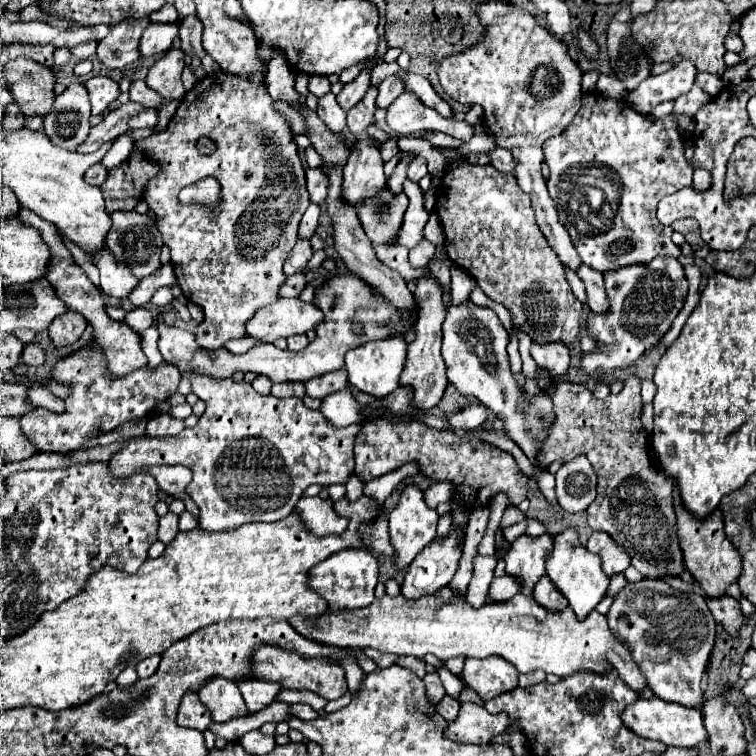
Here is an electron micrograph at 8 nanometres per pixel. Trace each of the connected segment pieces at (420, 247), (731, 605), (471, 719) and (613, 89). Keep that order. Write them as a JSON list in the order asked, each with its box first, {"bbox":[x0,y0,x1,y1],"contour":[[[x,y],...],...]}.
[{"bbox":[410,239,434,267],"contour":[[[422,239],[414,249],[410,249],[410,265],[424,267],[434,255],[434,245],[428,239]]]},{"bbox":[706,595,744,635],"contour":[[[722,595],[722,597],[716,597],[716,599],[710,599],[706,597],[706,603],[708,603],[708,609],[712,613],[712,617],[724,625],[724,629],[730,633],[730,635],[736,635],[738,629],[742,627],[744,623],[744,615],[740,611],[740,605],[736,599],[732,599],[730,595]]]},{"bbox":[446,703,508,743],"contour":[[[462,703],[458,719],[452,721],[446,729],[446,737],[458,743],[490,743],[494,735],[506,729],[508,729],[506,713],[490,715],[484,707],[476,703]]]},{"bbox":[596,75,628,101],"contour":[[[600,75],[596,91],[598,93],[602,91],[602,95],[606,95],[610,99],[616,99],[616,101],[622,101],[626,97],[626,93],[628,93],[626,87],[614,75]]]}]

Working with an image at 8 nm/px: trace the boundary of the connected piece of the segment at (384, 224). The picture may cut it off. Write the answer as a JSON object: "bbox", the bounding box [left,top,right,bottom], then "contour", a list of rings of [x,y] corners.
{"bbox":[356,189,408,245],"contour":[[[384,189],[384,191],[378,191],[378,195],[372,201],[364,201],[356,209],[366,235],[372,239],[374,245],[394,243],[396,233],[402,225],[404,213],[408,209],[406,195],[404,193],[392,195],[390,189]]]}

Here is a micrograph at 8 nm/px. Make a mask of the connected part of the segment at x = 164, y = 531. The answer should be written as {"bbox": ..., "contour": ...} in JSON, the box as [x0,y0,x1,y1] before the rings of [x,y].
{"bbox":[158,513,178,545],"contour":[[[166,513],[160,519],[160,525],[158,525],[158,541],[162,541],[164,545],[168,545],[168,543],[172,543],[172,539],[176,537],[176,533],[178,533],[178,515]]]}

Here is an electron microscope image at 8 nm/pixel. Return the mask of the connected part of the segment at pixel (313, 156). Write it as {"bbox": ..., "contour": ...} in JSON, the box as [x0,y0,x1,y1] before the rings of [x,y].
{"bbox":[306,147,326,171],"contour":[[[314,147],[306,149],[306,163],[308,163],[308,167],[314,167],[314,169],[322,169],[322,171],[326,171],[324,161],[322,161],[322,157],[316,153]]]}

